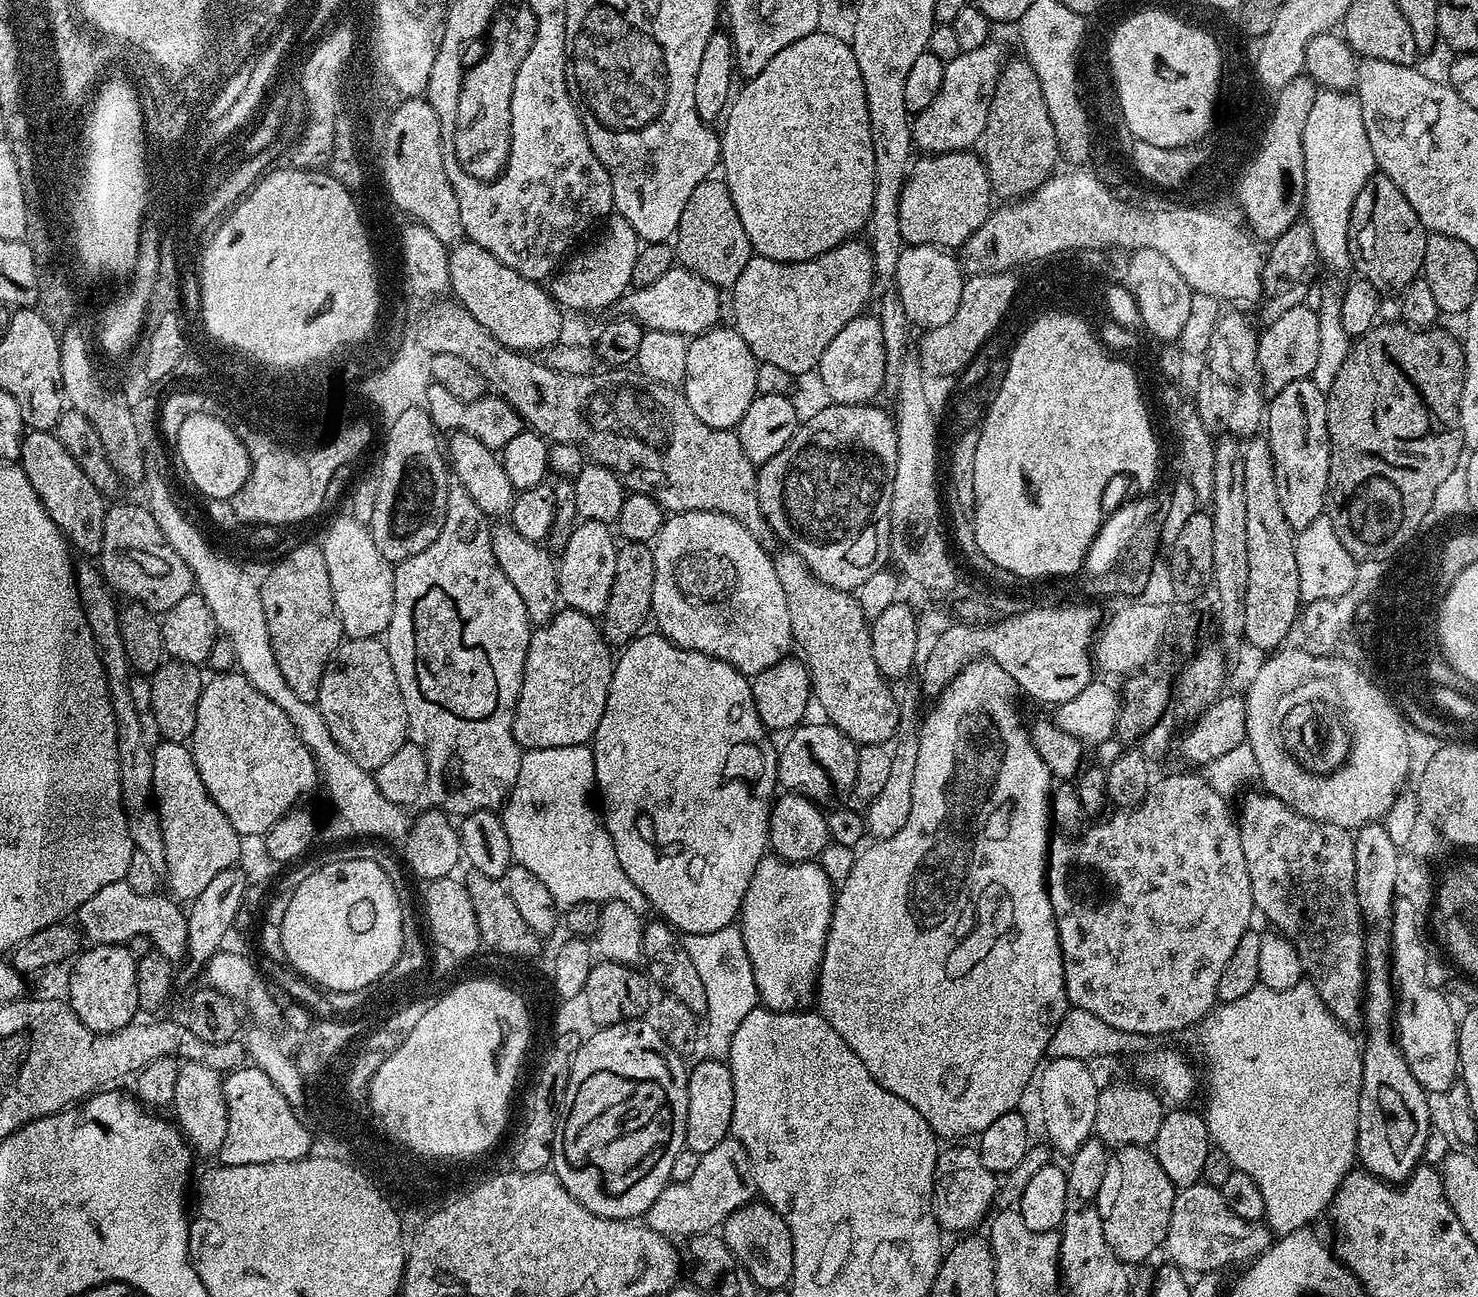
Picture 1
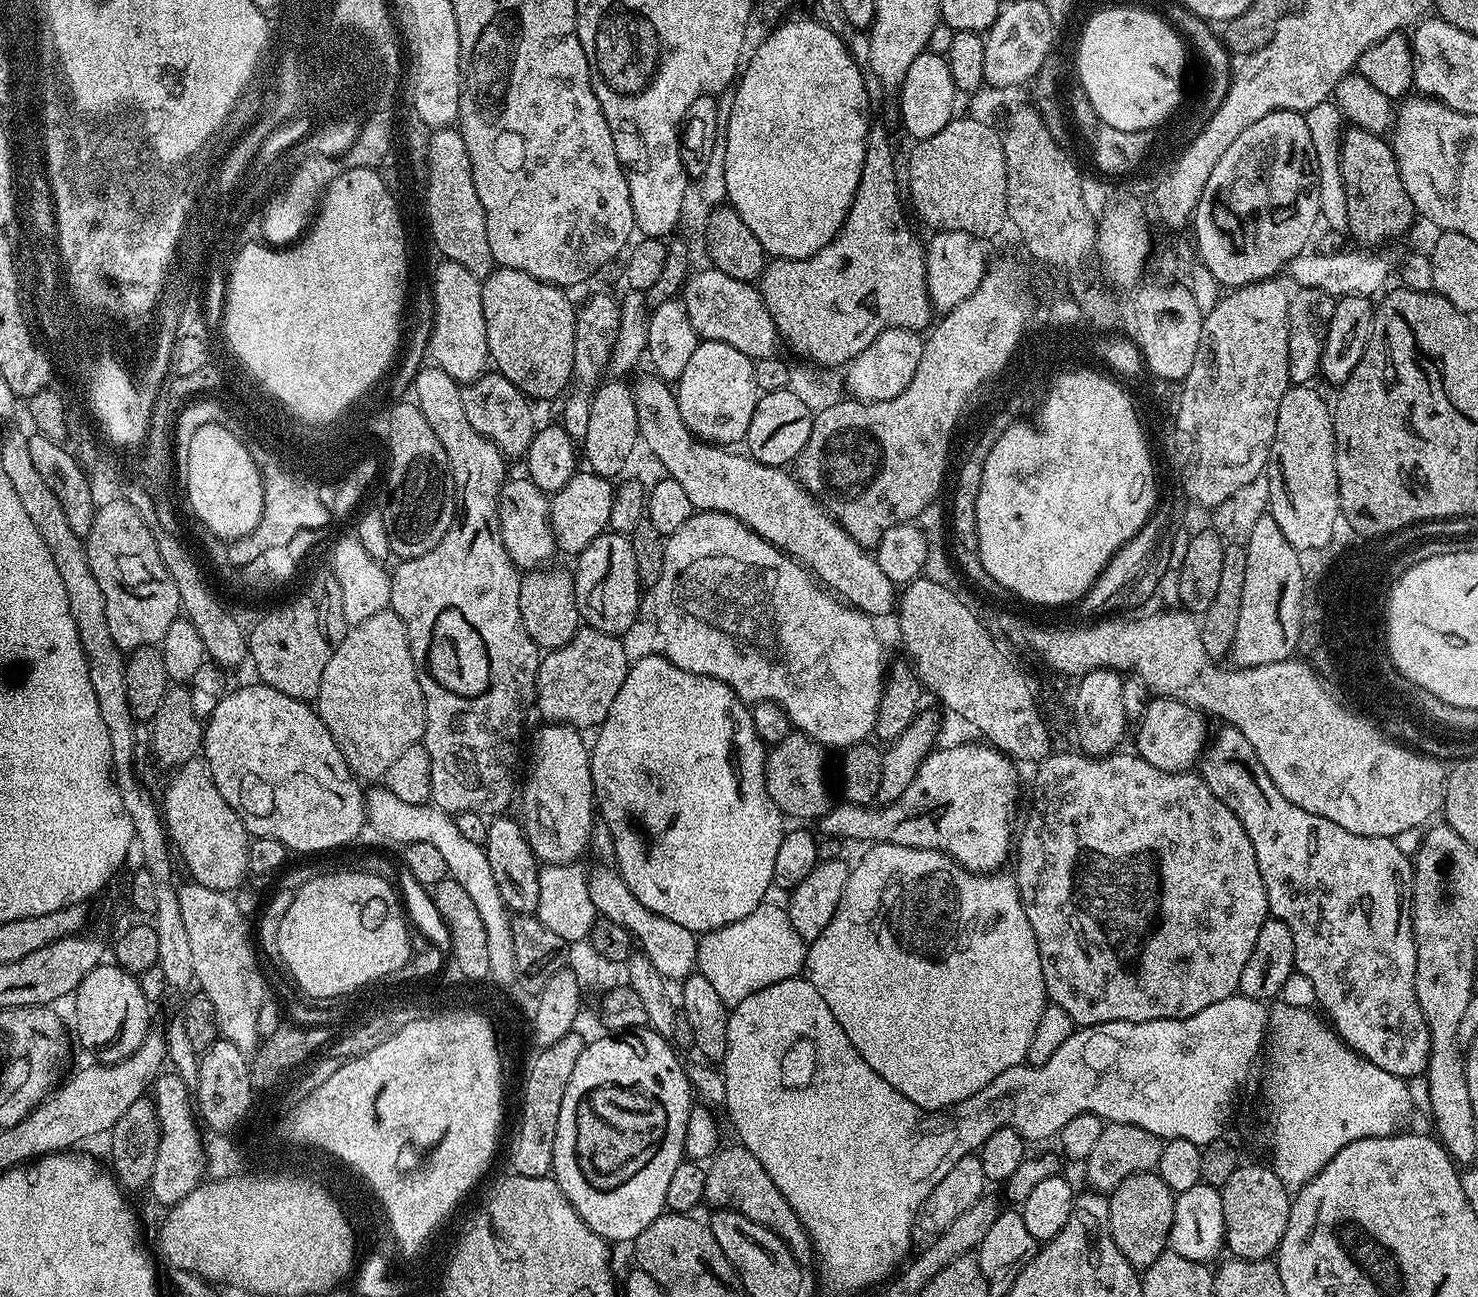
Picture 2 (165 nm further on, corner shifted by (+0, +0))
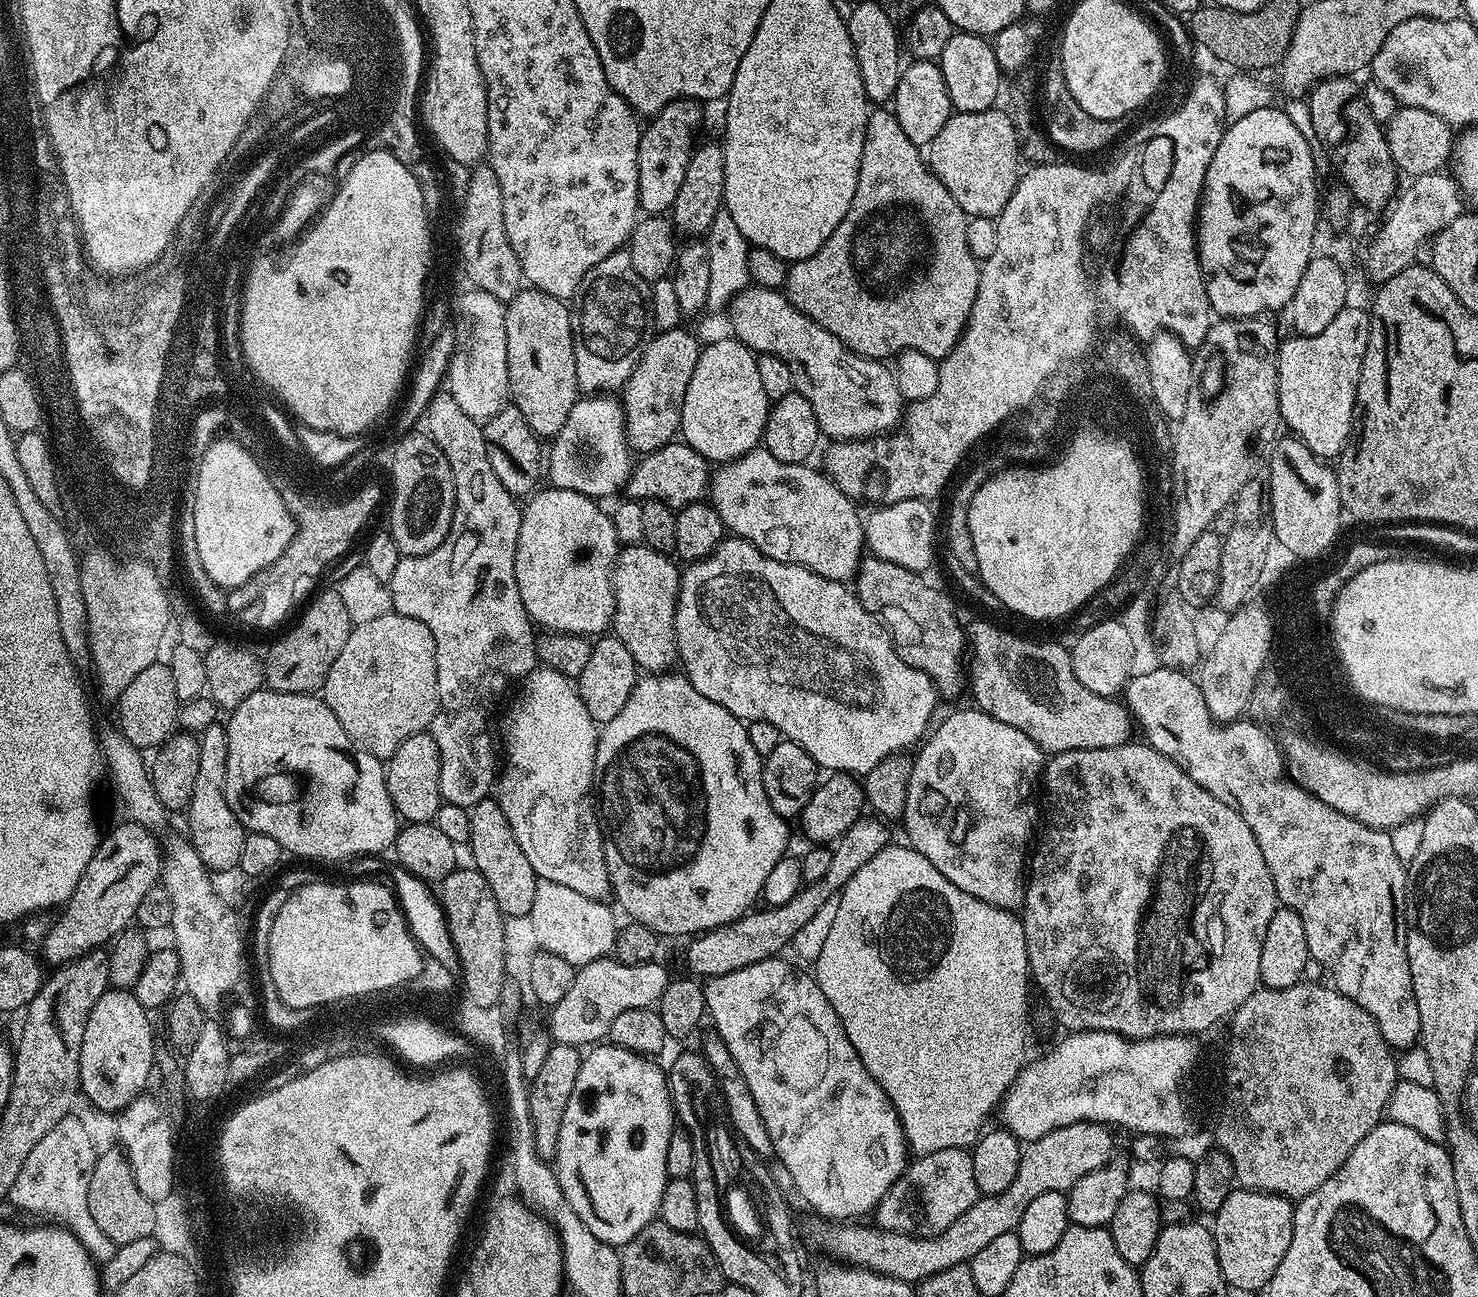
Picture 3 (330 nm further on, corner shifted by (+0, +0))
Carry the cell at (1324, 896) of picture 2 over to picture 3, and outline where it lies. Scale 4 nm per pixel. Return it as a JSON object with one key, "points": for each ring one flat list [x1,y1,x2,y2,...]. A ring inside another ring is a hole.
{"points":[[1155,667,1141,676,1133,675,1122,693,1135,723,1144,727,1143,739,1151,748,1171,758,1183,772,1188,772,1218,802,1226,802,1226,806,1242,814,1242,822,1258,838,1258,850,1262,850,1270,878,1274,878,1277,901,1302,918,1309,957,1332,975,1331,983,1340,993,1358,1002,1374,1018,1382,1038,1392,1049,1413,1047,1420,1039,1420,1019,1402,939,1402,912,1398,907,1404,902,1408,873,1405,861,1394,854,1391,835,1385,829,1371,828,1334,810,1334,806,1328,806,1296,785,1288,775,1281,745,1268,737,1264,729,1267,727,1248,718,1221,724,1206,708,1199,683,1193,677,1191,680,1187,671]]}

